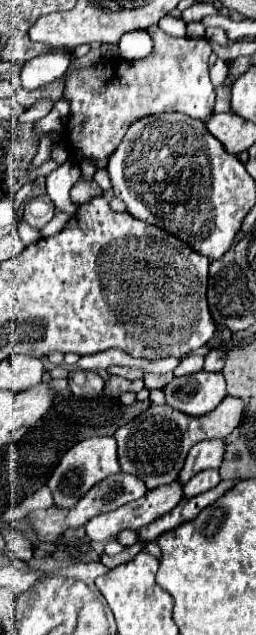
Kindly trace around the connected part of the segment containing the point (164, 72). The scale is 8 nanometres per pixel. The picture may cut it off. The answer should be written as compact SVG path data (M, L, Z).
M157 26L149 28L155 48L149 56L127 62L107 60L103 66L71 72L65 84L65 98L71 100L69 118L69 142L77 148L81 160L93 158L99 168L107 166L107 158L113 154L129 124L137 116L183 112L191 118L205 120L215 108L215 90L209 80L209 56L213 54L205 38L175 38L165 34Z

